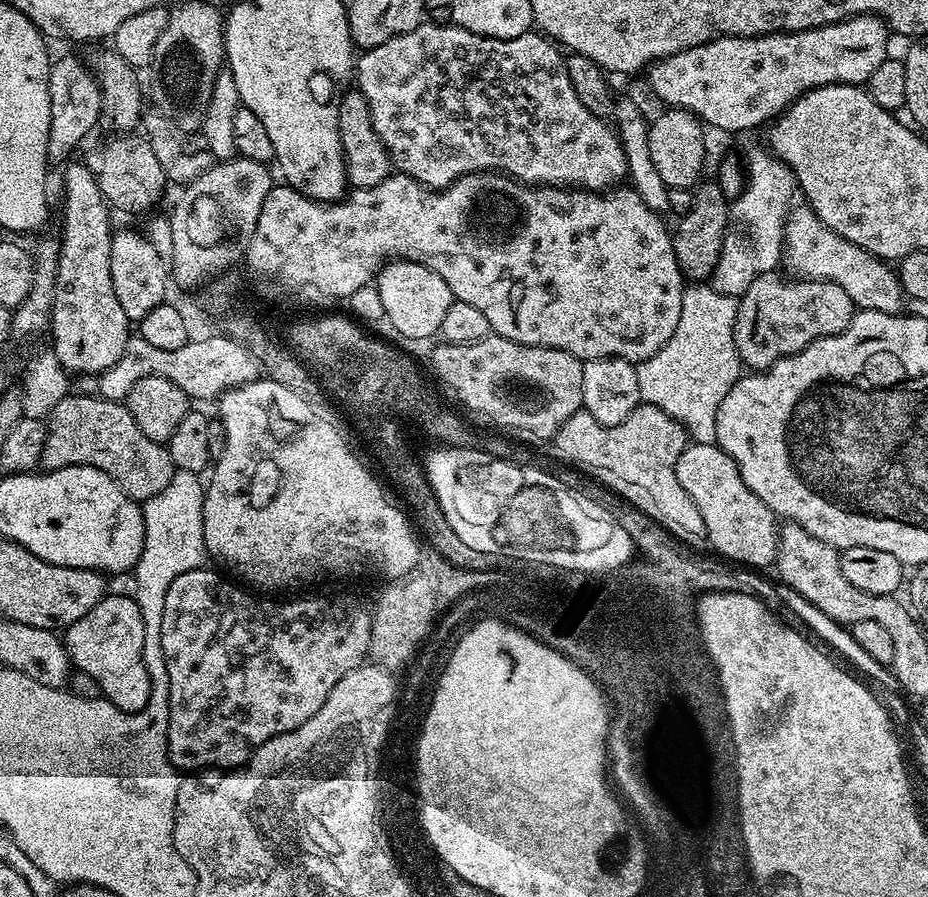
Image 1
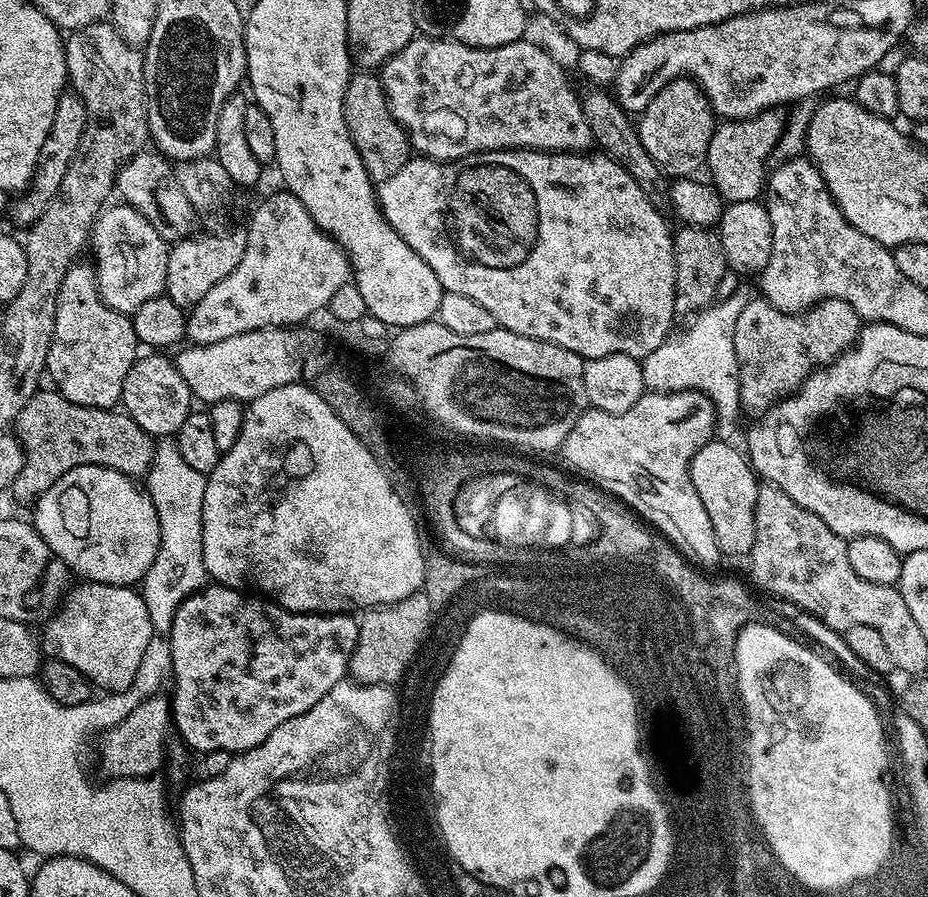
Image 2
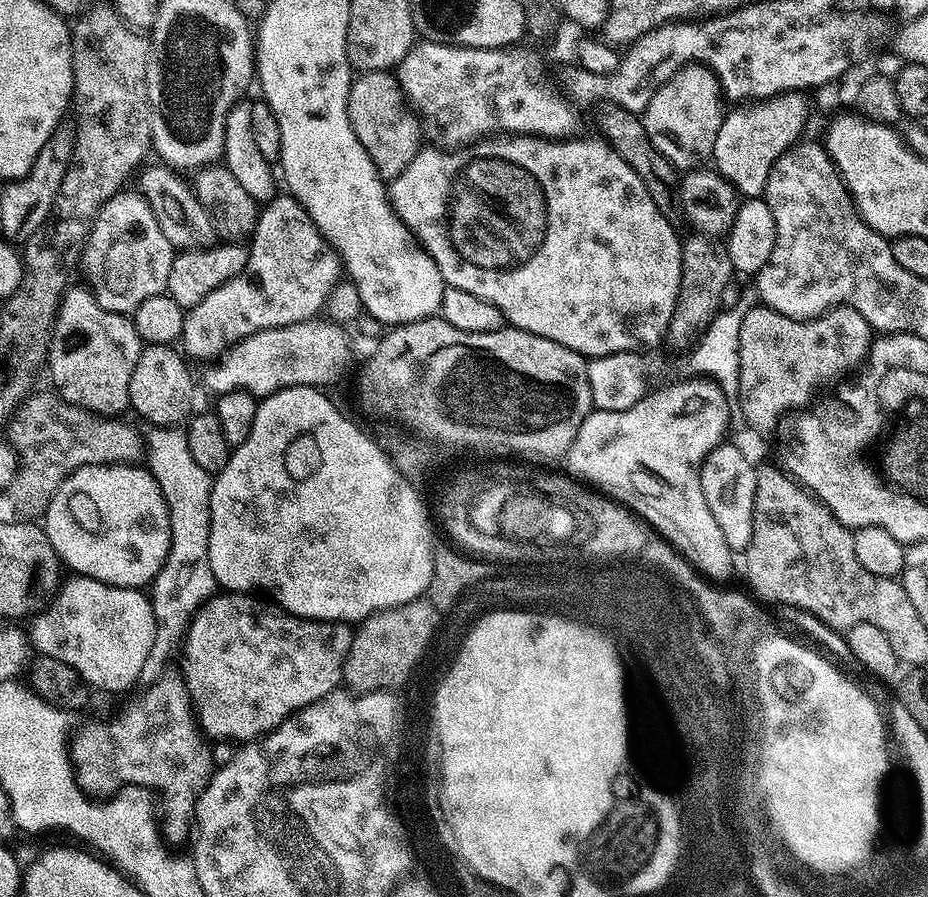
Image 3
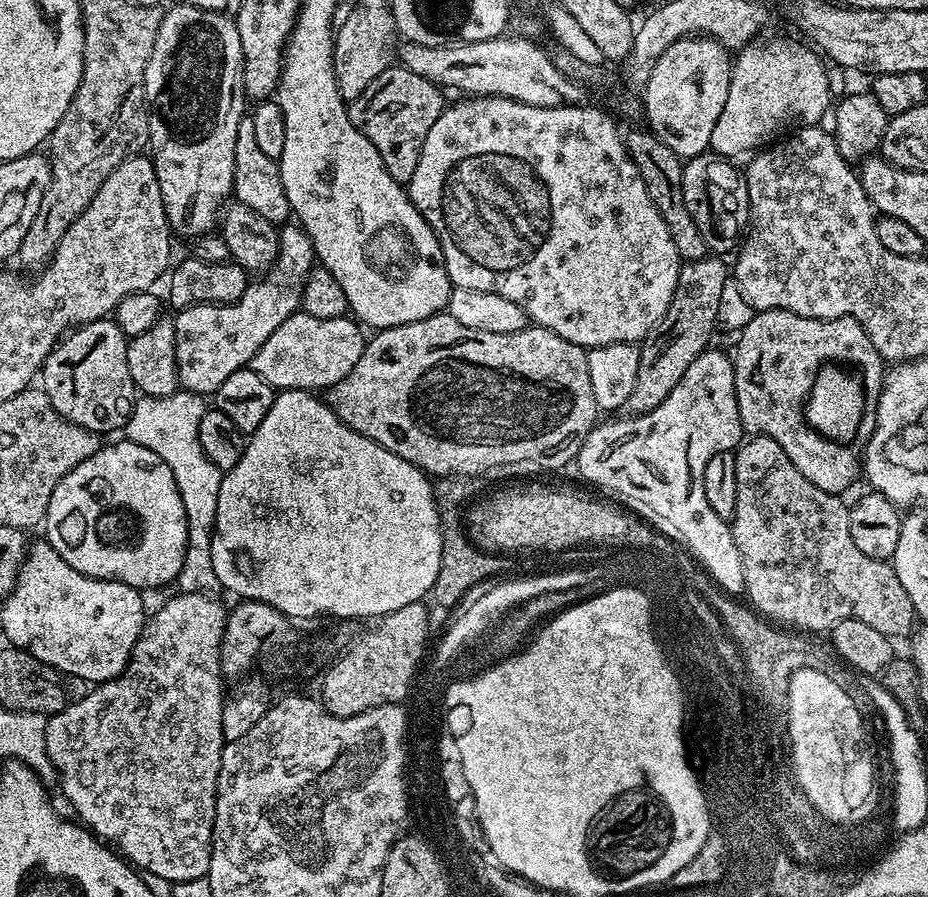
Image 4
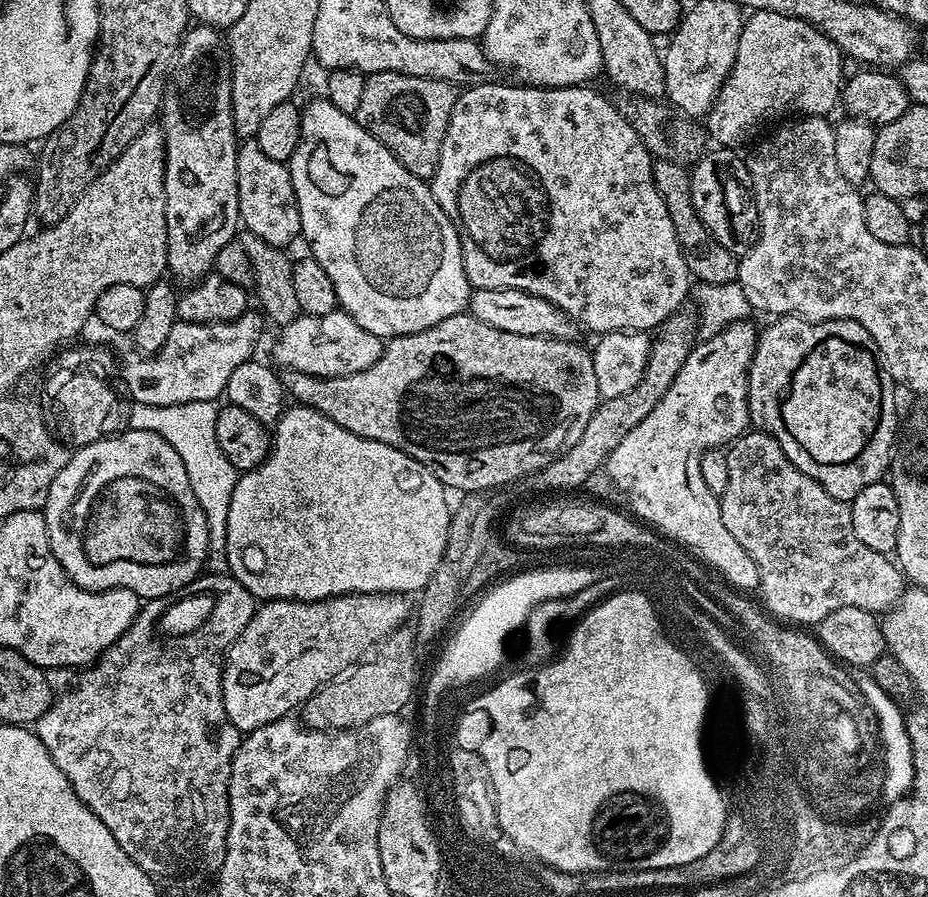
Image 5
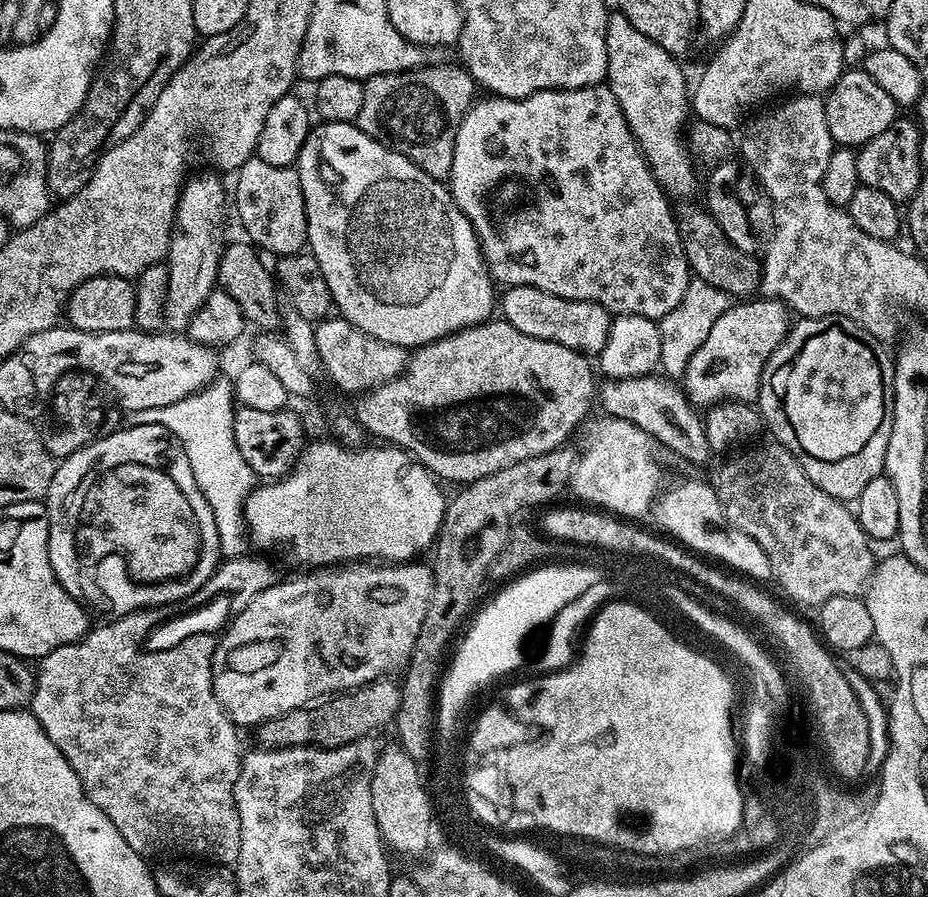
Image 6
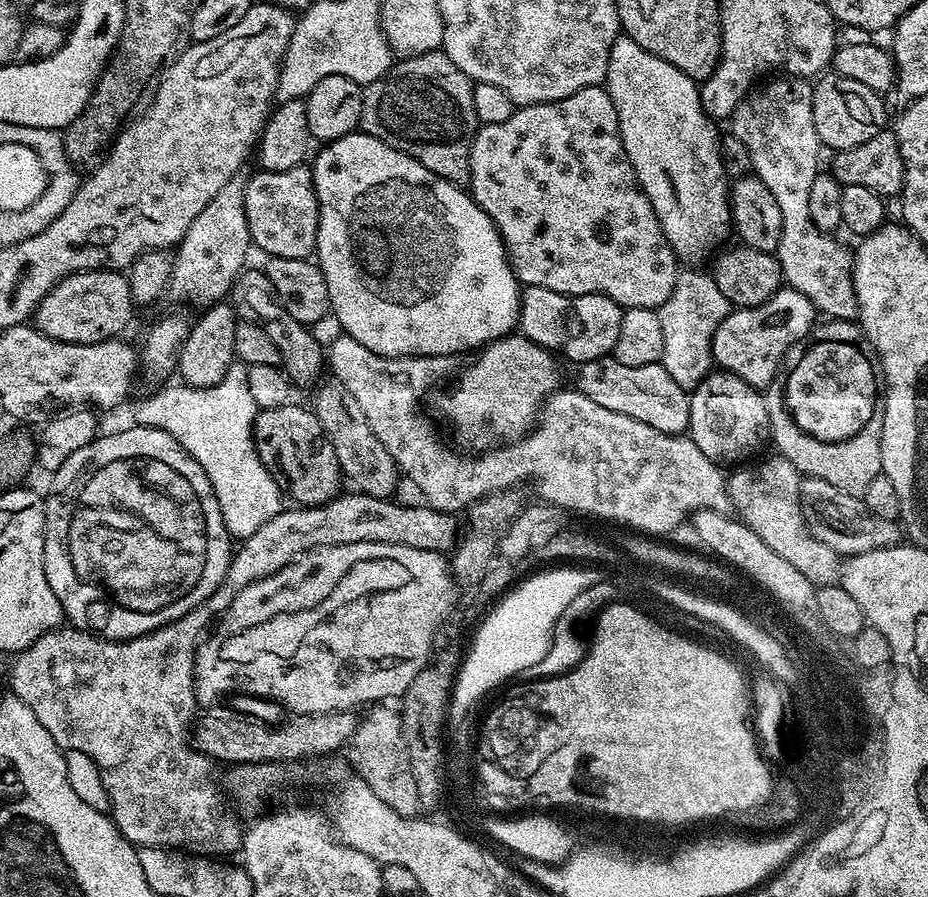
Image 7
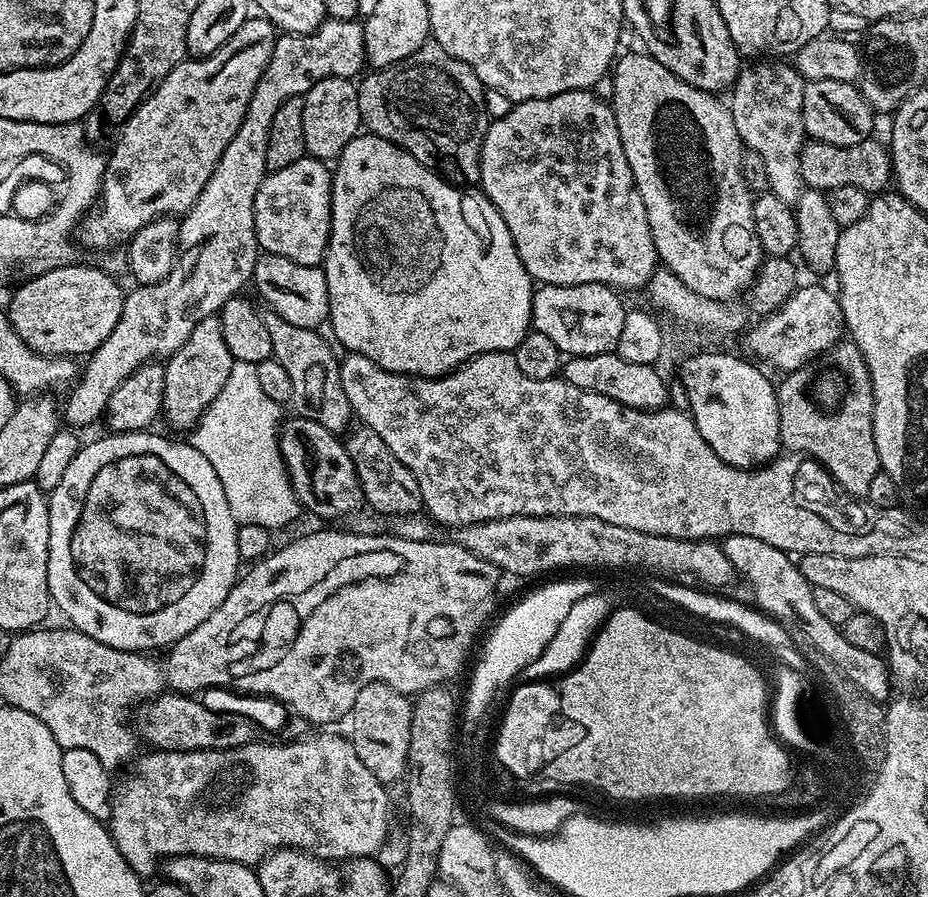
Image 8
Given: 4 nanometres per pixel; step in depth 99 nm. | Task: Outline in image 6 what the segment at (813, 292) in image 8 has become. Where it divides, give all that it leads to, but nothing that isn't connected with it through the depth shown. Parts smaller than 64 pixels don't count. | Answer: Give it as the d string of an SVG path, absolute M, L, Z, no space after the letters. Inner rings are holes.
M748 298L732 307L714 322L706 342L690 358L682 377L682 387L697 406L711 406L723 400L752 404L760 399L760 377L764 367L788 336L790 309L779 298Z

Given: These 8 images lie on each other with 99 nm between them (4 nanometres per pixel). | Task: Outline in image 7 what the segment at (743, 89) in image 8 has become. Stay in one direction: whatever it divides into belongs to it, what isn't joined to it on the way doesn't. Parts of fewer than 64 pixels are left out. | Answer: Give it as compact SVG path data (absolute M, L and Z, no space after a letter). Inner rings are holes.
M784 74L779 78L765 79L759 86L753 87L732 111L730 132L744 143L746 150L750 150L752 172L762 182L766 182L770 194L774 194L778 202L778 210L782 210L782 234L780 245L777 246L774 255L780 262L784 284L798 290L798 294L806 294L806 298L810 298L810 302L816 307L817 313L833 320L855 321L858 313L856 295L852 289L853 253L846 245L839 244L835 240L837 238L835 235L825 234L816 228L808 213L810 185L814 183L816 173L822 168L820 164L822 145L818 138L818 130L814 130L812 89L813 85L807 79L798 76Z

